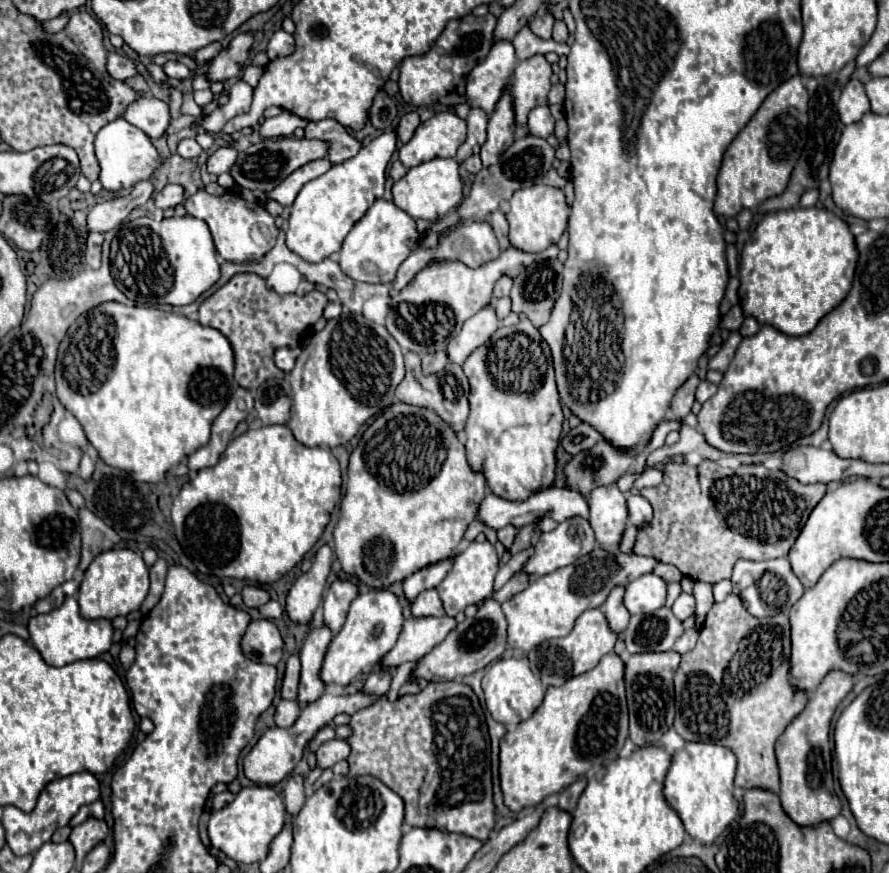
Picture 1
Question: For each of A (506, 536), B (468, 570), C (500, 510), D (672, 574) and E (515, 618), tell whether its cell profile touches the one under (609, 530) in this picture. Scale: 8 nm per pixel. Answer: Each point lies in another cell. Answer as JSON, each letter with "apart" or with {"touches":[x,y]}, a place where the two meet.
{"A":"apart","B":"apart","C":{"touches":[588,506]},"D":"apart","E":{"touches":[607,549]}}

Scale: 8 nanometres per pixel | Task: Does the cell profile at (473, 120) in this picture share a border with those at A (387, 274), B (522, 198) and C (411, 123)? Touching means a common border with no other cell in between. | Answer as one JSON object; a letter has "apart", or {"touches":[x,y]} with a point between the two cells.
{"A":"apart","B":"apart","C":"apart"}

